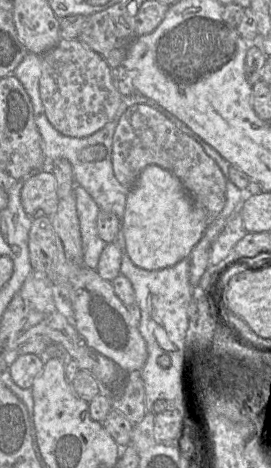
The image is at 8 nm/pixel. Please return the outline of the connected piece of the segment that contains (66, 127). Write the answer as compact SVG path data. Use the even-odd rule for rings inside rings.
M63 40L41 55L39 92L45 114L52 126L69 137L87 137L113 120L122 95L117 90L111 68L95 51L79 40Z

